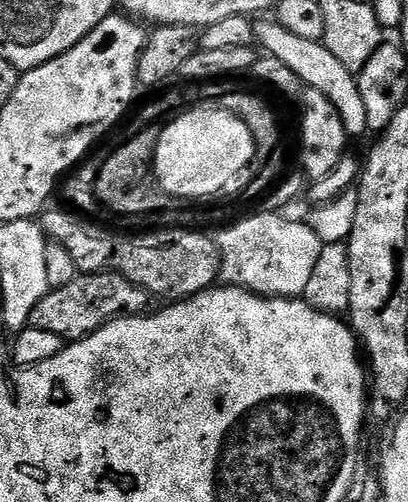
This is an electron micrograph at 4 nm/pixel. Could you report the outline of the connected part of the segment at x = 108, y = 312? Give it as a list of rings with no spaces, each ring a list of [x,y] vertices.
[[[110,270],[100,274],[76,273],[73,280],[65,288],[50,289],[33,308],[30,326],[41,328],[44,332],[53,332],[61,336],[68,343],[78,342],[97,332],[106,322],[123,316],[138,316],[148,313],[152,309],[152,295],[133,284],[125,276],[113,274]]]

